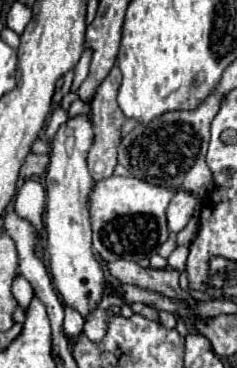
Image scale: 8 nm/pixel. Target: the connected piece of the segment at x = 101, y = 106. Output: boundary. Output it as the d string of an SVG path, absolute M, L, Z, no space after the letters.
M114 66L110 70L110 74L100 82L94 98L92 98L92 114L94 114L94 134L96 134L96 142L92 144L92 148L88 150L88 170L92 174L94 180L102 180L102 178L108 178L112 172L114 172L114 166L116 166L116 146L120 144L120 126L126 122L126 116L122 116L120 108L118 108L118 102L116 102L116 94L118 94L118 88L120 88L120 80L122 80L122 74L120 74L120 68Z

